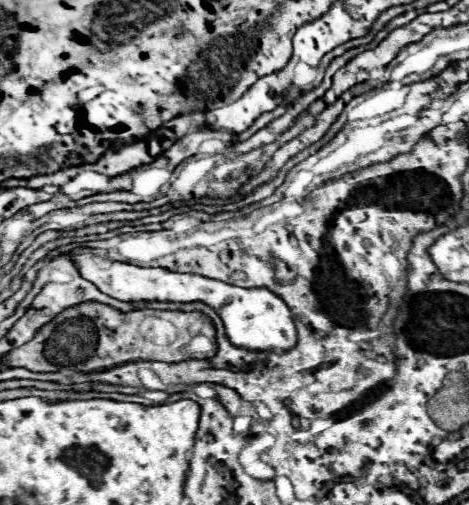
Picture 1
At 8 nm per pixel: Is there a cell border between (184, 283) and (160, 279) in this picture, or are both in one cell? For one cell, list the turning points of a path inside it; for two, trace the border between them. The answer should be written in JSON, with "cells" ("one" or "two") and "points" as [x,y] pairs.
{"cells":"one","points":[[174,279]]}

